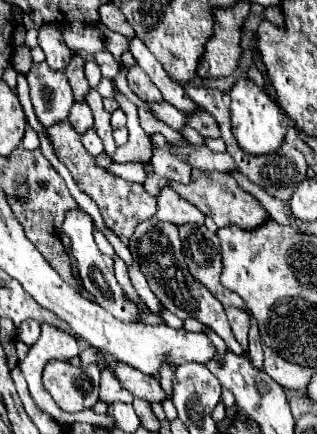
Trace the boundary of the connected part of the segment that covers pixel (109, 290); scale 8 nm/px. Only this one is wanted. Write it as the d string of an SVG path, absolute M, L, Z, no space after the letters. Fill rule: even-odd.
M71 210L67 212L65 216L65 222L63 222L63 232L71 238L71 246L73 246L73 254L77 258L77 264L79 264L79 272L81 272L81 278L83 278L83 288L93 296L93 300L105 308L109 314L113 314L117 320L121 322L139 322L141 318L141 310L139 310L139 304L135 304L133 300L129 300L123 292L123 288L119 286L119 282L115 280L115 274L111 272L111 258L107 254L103 254L95 240L93 240L93 220L91 216L87 216L83 210Z

